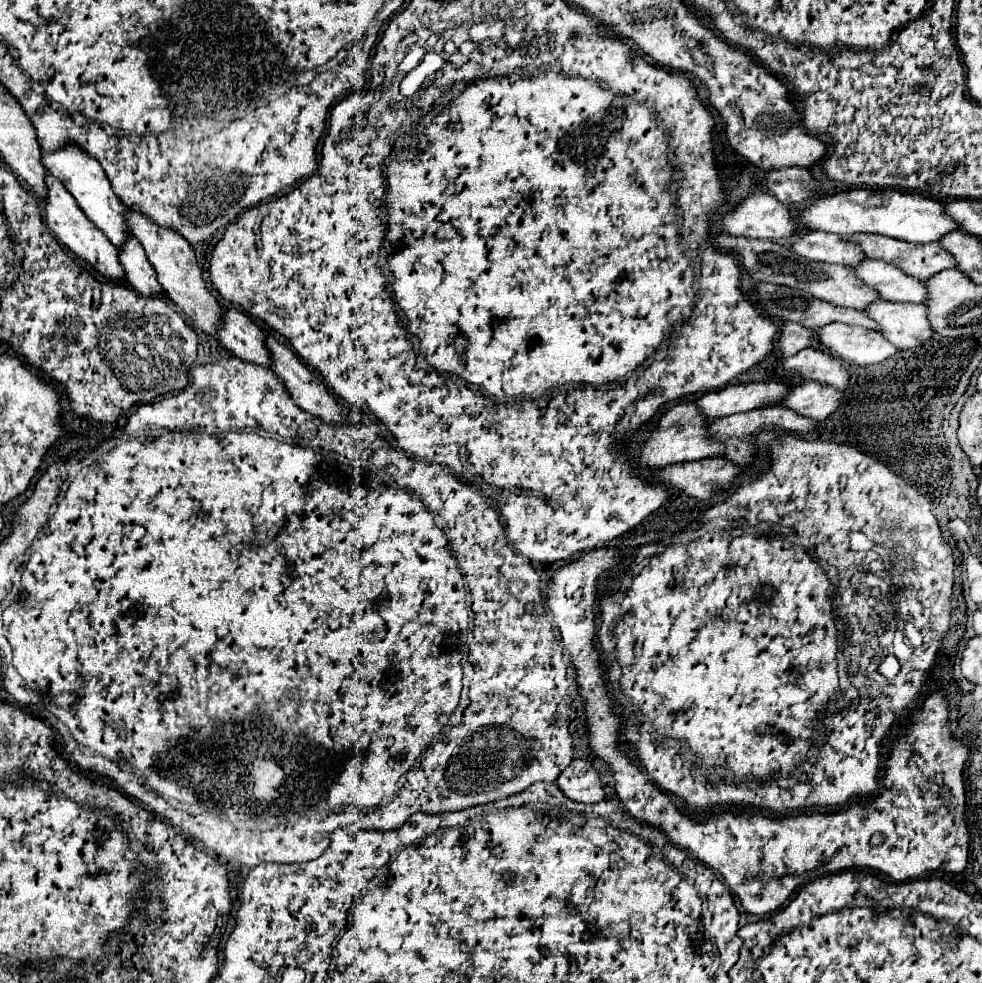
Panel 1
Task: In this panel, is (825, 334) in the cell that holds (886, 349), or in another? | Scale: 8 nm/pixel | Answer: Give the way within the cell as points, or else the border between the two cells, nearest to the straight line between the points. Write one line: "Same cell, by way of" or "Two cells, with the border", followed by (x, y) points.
Same cell, by way of (856, 352)

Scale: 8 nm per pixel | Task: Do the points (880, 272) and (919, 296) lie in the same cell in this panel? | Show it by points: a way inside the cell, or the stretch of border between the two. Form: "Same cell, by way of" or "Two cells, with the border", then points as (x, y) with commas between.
Same cell, by way of (900, 281)

